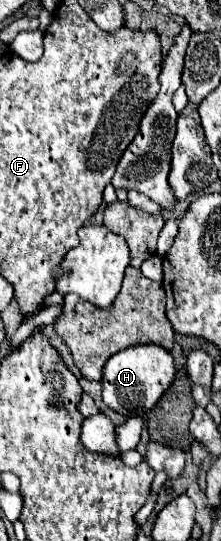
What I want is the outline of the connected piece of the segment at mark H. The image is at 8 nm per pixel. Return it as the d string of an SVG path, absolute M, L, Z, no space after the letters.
M143 344L143 346L125 348L113 354L103 368L103 380L101 380L103 402L111 410L123 416L143 416L143 412L155 406L155 402L163 396L167 386L171 386L173 378L175 378L173 356L161 346Z

